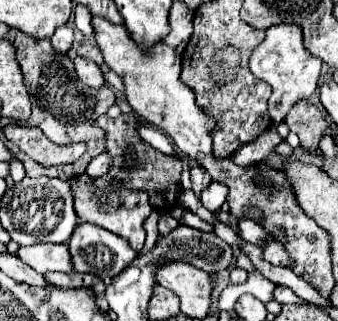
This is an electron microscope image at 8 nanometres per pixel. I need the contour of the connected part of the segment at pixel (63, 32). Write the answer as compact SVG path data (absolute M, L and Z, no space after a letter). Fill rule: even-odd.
M69 25L65 27L59 27L55 31L55 35L51 37L51 43L53 43L53 49L59 51L59 53L67 53L71 49L71 43L73 43L73 29Z

